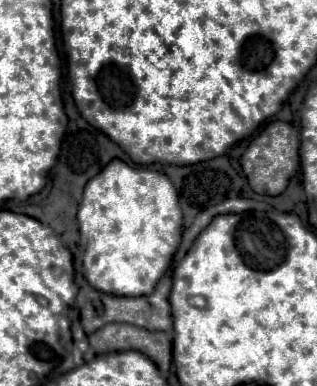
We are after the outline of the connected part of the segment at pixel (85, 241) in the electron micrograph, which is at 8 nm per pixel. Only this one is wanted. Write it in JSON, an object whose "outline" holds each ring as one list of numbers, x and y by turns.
{"outline":[[118,158,88,180,77,219,84,277,96,290,114,296,152,294,182,236,182,210,170,178,156,170,130,168]]}

